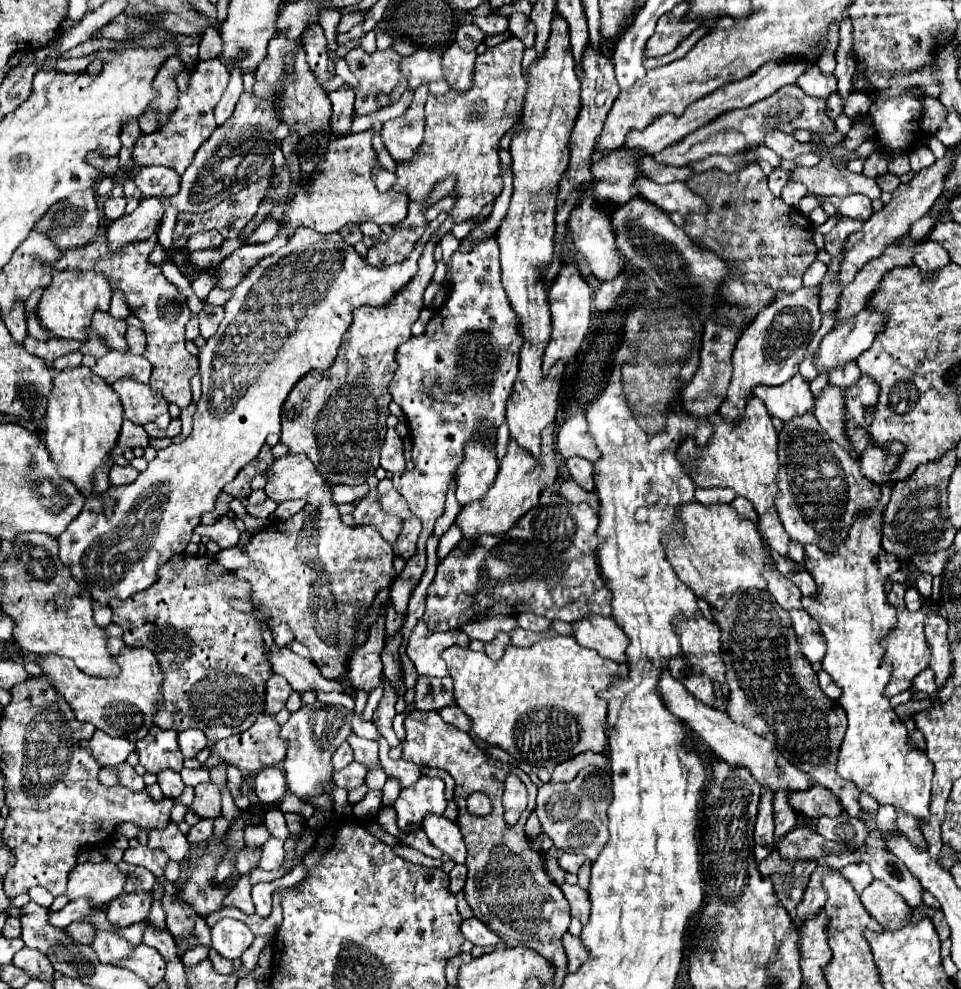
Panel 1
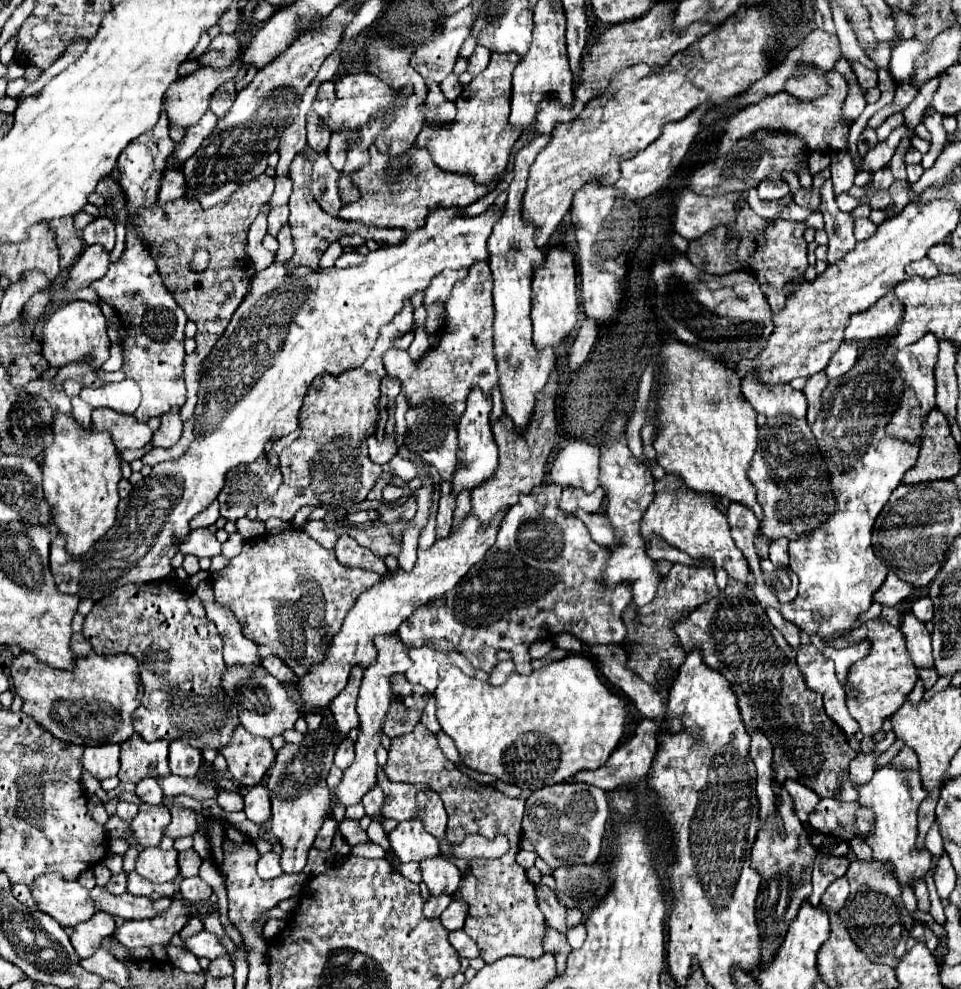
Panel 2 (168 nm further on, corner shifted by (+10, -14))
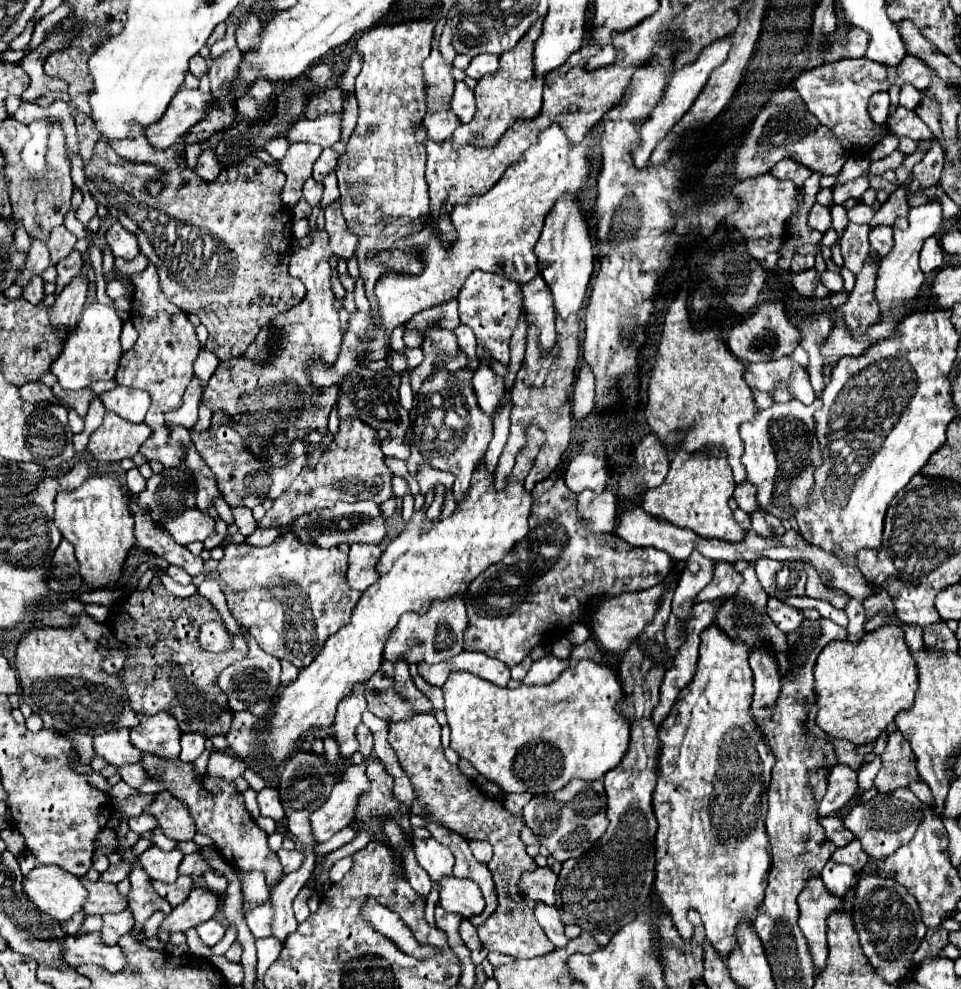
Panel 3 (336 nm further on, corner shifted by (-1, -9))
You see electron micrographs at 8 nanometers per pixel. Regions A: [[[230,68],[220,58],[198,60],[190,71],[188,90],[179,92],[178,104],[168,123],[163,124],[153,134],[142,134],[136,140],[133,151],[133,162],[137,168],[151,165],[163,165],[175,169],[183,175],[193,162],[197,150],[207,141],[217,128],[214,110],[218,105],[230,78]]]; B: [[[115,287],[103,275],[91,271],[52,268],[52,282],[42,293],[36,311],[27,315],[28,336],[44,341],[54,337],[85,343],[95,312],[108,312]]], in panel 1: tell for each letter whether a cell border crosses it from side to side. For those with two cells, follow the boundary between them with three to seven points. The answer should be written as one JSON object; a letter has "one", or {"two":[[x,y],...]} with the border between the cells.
{"A":"one","B":{"two":[[35,311],[40,324],[51,336]]}}

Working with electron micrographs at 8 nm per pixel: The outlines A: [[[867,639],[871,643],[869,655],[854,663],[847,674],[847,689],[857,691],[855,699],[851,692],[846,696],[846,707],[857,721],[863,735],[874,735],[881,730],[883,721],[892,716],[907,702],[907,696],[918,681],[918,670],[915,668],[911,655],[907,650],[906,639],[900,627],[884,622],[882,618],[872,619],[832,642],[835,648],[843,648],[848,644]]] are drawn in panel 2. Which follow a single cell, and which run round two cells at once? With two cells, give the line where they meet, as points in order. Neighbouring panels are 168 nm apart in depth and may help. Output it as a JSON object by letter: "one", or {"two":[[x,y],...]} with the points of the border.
{"A":"one"}

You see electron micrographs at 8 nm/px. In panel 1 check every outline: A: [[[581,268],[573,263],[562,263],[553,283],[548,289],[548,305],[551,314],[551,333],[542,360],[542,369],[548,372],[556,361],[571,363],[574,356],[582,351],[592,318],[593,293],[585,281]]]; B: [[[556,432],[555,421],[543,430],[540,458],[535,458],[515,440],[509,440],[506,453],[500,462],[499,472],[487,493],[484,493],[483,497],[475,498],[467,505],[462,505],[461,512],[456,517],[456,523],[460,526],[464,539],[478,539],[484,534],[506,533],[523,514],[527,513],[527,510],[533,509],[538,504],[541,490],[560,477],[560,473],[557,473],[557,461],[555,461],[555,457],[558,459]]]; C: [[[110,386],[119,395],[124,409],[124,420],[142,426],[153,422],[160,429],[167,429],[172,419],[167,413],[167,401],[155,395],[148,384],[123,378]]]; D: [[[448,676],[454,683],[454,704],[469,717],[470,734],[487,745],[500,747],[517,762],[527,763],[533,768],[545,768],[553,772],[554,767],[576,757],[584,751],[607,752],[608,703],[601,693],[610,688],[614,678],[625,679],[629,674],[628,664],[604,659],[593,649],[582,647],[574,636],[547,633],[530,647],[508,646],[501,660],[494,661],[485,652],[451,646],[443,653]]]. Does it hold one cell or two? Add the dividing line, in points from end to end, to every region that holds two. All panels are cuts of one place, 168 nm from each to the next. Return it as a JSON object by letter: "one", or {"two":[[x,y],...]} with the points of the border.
{"A":"one","B":"one","C":"one","D":"one"}

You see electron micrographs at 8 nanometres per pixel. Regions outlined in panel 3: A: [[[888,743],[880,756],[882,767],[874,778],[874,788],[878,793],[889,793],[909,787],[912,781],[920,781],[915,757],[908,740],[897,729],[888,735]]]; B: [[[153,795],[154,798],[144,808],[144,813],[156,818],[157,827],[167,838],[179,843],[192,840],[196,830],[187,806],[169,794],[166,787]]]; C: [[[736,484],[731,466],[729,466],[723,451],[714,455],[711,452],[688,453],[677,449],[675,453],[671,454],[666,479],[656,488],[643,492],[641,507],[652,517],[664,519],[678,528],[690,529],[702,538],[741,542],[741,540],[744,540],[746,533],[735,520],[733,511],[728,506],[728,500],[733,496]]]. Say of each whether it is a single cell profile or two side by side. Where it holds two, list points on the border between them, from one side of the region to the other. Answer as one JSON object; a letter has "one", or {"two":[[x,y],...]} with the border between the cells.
{"A":"one","B":"one","C":"one"}

